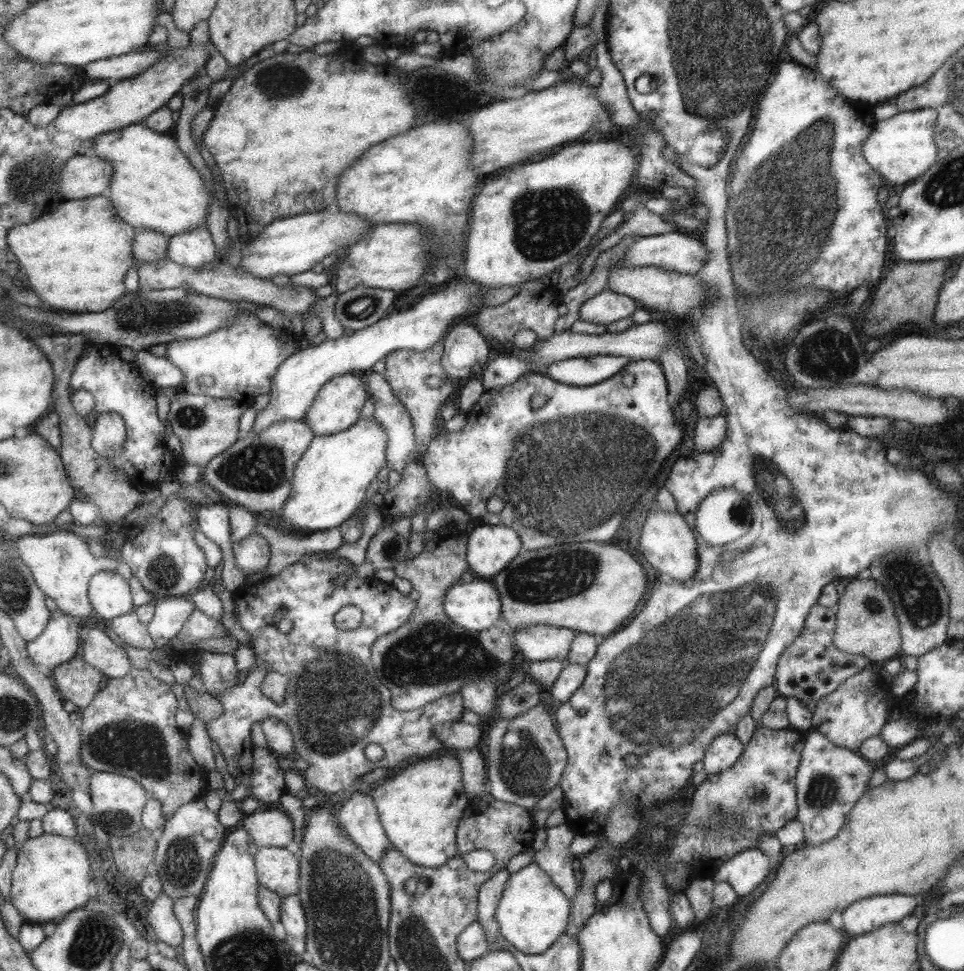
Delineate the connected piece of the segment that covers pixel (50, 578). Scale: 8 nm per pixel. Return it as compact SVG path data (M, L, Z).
M53 532L45 536L21 536L13 540L13 548L18 552L19 559L25 563L34 577L34 581L48 599L52 599L59 612L84 620L91 614L92 606L88 601L87 587L91 576L99 571L114 572L117 560L112 556L96 559L89 554L84 538L75 536L72 532Z

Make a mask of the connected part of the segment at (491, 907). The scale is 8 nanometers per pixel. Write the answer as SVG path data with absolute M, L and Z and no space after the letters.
M498 870L491 878L482 882L477 893L477 924L483 929L485 940L489 951L499 951L501 946L495 940L496 934L500 932L499 925L495 920L495 909L501 898L504 882L507 880L508 872Z

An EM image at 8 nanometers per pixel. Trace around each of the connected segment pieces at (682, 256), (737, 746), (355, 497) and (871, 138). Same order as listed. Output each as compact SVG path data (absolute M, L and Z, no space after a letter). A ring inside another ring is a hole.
M667 232L653 236L642 236L635 238L631 246L624 252L624 256L619 258L614 264L607 268L637 268L637 266L659 266L661 270L673 270L679 274L695 275L699 267L708 258L708 250L704 249L703 241L690 238L689 236L675 232Z
M718 734L709 743L702 756L704 772L717 774L737 762L744 745L734 734Z
M373 416L357 419L338 433L314 436L296 462L289 495L275 517L287 528L309 533L341 526L357 512L369 484L385 465L386 444L387 433Z
M932 108L897 112L893 118L879 120L863 144L865 162L877 170L883 180L893 184L906 184L921 176L937 159L937 146L933 142L937 112Z

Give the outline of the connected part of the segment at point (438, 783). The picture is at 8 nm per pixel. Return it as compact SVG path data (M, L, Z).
M444 752L438 758L410 761L409 765L395 769L391 775L378 780L372 791L372 799L388 841L409 862L434 869L456 856L457 823L463 816L468 798L464 791L460 762L454 756Z

